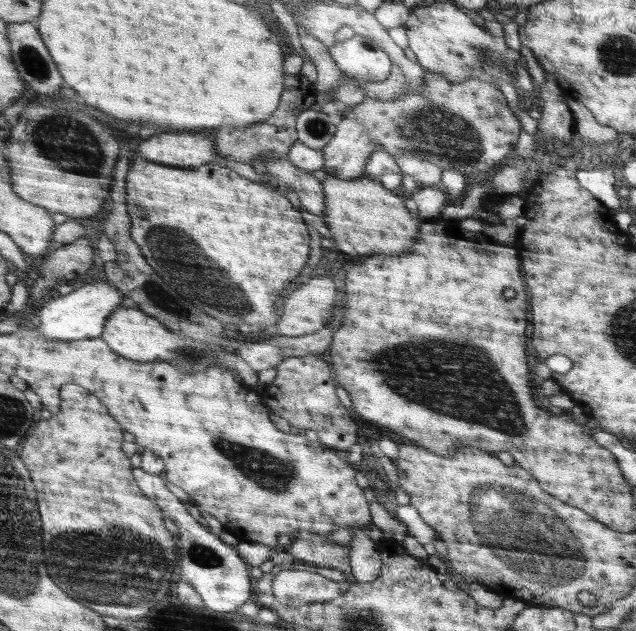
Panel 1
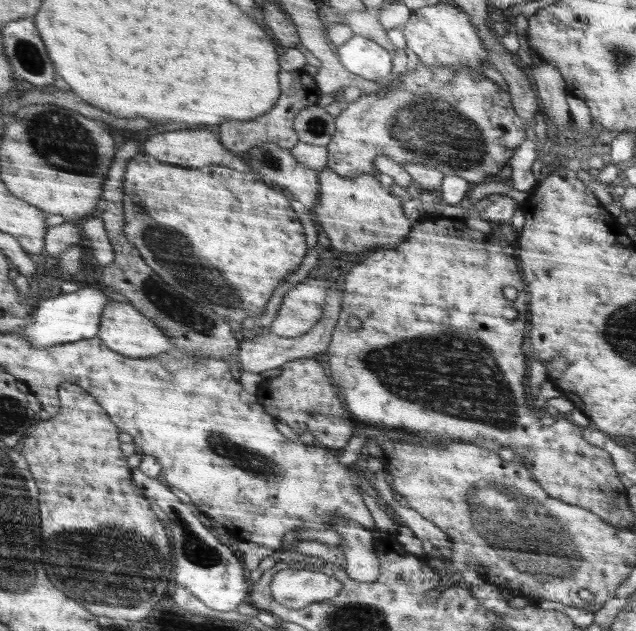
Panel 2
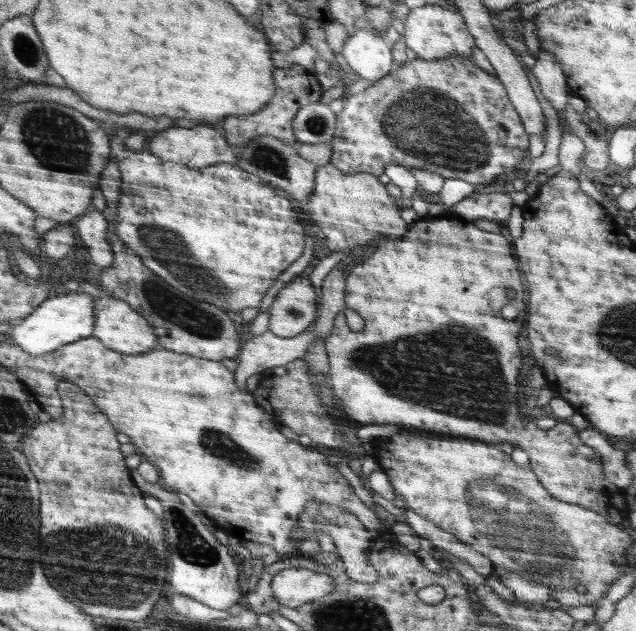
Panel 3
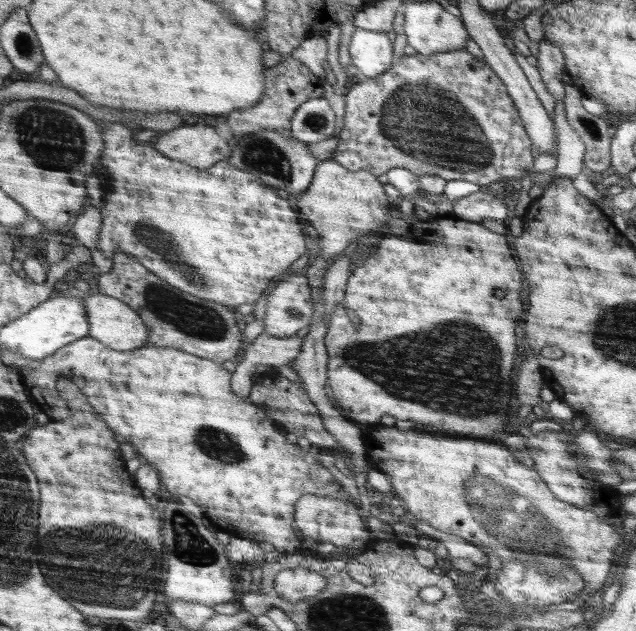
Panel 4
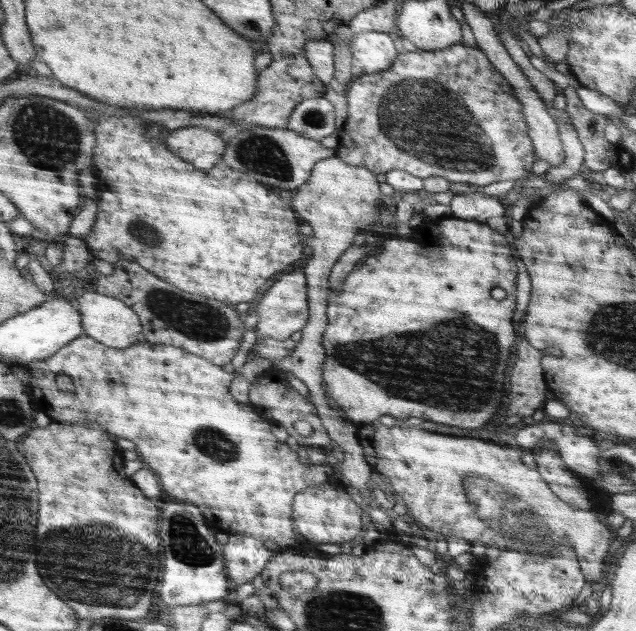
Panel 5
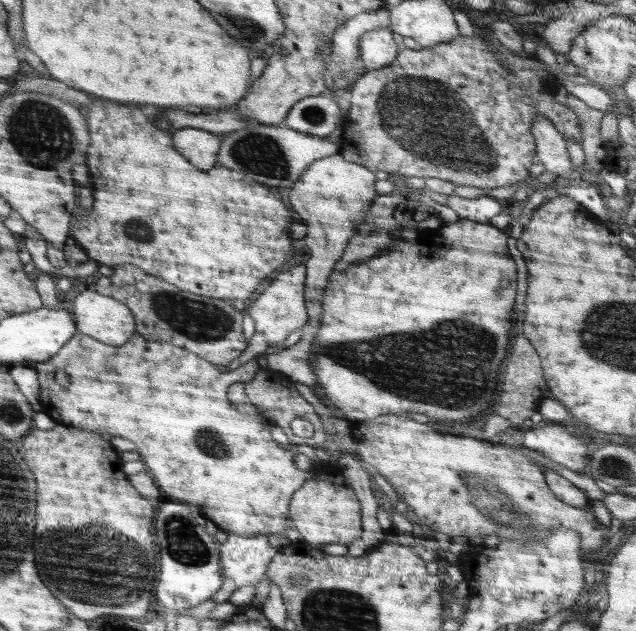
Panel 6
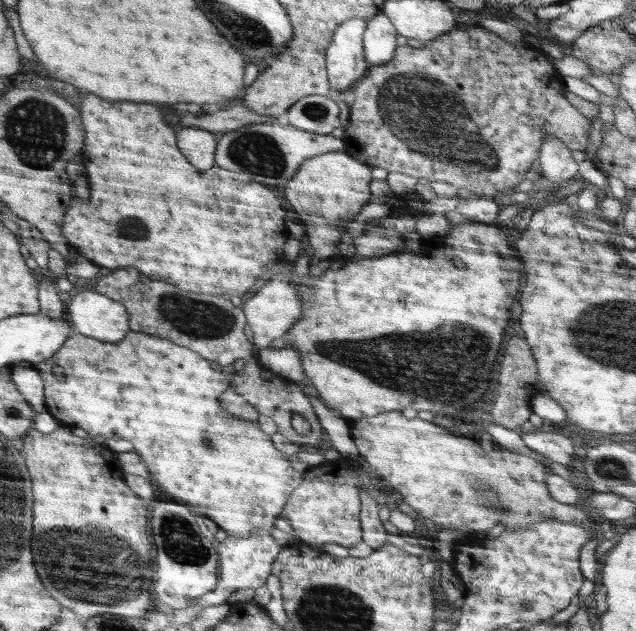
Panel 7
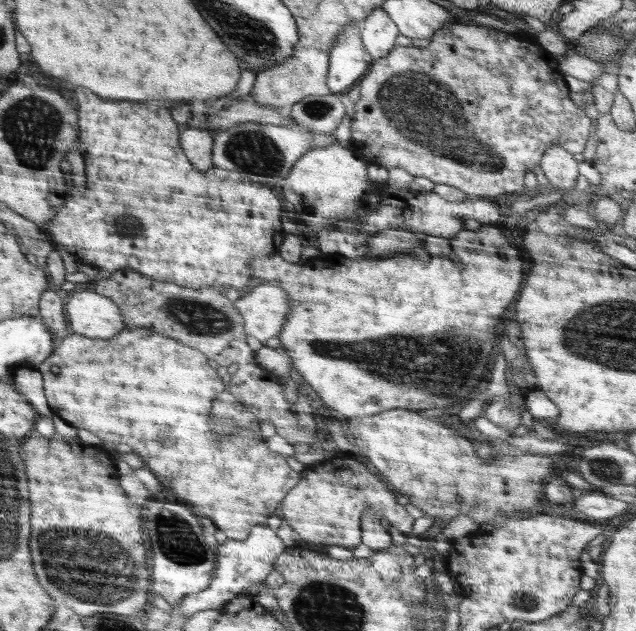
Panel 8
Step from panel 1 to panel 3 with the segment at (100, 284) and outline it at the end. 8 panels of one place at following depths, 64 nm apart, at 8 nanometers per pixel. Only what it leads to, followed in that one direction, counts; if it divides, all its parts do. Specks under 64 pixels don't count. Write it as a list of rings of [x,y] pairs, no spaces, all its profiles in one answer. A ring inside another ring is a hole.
[[[81,290],[64,296],[48,298],[3,337],[7,337],[12,342],[16,340],[16,344],[22,346],[32,356],[51,353],[52,350],[60,349],[64,345],[70,345],[80,339],[92,336],[92,333],[95,332],[96,304],[96,298]]]

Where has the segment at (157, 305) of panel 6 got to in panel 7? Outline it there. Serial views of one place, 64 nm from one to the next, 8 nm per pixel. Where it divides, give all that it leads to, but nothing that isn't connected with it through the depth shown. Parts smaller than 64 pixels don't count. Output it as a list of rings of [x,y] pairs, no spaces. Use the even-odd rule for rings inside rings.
[[[133,267],[112,270],[109,276],[99,277],[95,290],[100,294],[107,295],[108,298],[115,299],[116,302],[123,303],[130,318],[131,331],[171,339],[172,342],[179,343],[180,346],[189,347],[193,351],[199,352],[205,359],[217,362],[220,365],[233,364],[238,358],[250,362],[244,372],[242,372],[242,376],[237,380],[232,380],[234,392],[238,392],[240,396],[243,396],[244,400],[250,406],[253,406],[260,416],[272,417],[272,420],[276,423],[277,431],[290,442],[303,446],[314,444],[314,442],[320,440],[320,434],[322,434],[320,432],[320,424],[318,424],[318,420],[314,416],[314,409],[310,406],[308,395],[305,395],[301,390],[301,386],[294,381],[281,377],[266,380],[266,376],[260,374],[261,368],[256,366],[255,354],[252,352],[253,344],[246,340],[244,330],[242,330],[244,328],[243,311],[241,308],[236,308],[232,302],[224,300],[223,295],[193,293],[162,279],[152,279]],[[294,414],[300,414],[310,424],[309,434],[302,435],[294,431],[290,424]]]

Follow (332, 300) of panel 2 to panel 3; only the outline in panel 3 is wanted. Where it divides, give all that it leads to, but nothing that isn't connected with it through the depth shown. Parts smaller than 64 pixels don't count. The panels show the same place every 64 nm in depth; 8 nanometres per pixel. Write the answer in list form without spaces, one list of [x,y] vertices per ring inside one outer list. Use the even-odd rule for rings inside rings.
[[[336,266],[322,282],[322,294],[323,300],[320,303],[318,313],[318,320],[316,320],[316,326],[312,326],[312,330],[307,330],[304,333],[297,334],[293,337],[284,338],[274,334],[268,330],[262,334],[254,336],[251,340],[246,340],[244,348],[240,350],[240,358],[237,360],[238,366],[236,368],[236,383],[239,384],[240,390],[248,391],[246,382],[250,376],[265,373],[267,374],[271,368],[275,366],[286,367],[288,363],[296,359],[301,359],[306,356],[308,349],[310,349],[310,343],[316,341],[318,337],[322,337],[322,340],[326,340],[326,337],[330,335],[330,331],[333,328],[334,320],[340,310],[346,308],[344,304],[344,296],[346,296],[346,290],[344,290],[344,284],[346,284],[346,272],[342,266]]]

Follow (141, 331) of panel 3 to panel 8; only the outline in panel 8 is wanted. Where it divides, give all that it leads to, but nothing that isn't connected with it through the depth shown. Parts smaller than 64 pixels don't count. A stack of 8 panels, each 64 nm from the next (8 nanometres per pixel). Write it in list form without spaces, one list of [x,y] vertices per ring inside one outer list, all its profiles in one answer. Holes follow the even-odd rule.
[[[97,291],[70,293],[65,304],[70,333],[88,338],[108,339],[127,328],[119,304]]]

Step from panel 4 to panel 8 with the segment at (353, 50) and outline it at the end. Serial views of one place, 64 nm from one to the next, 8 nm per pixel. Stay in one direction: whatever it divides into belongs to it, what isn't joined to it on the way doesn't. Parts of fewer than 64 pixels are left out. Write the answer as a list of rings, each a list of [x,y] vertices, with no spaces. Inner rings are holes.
[[[382,7],[376,8],[371,16],[362,20],[358,33],[374,61],[392,52],[396,47],[396,37],[399,34],[399,27]]]

